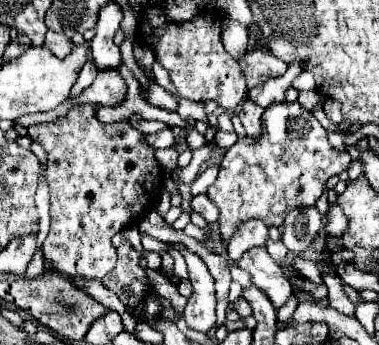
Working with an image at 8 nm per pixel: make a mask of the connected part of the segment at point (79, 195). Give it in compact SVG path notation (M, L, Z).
M80 105L52 123L30 125L28 137L38 141L48 155L46 181L50 189L50 233L44 241L44 257L54 263L54 269L66 273L68 279L104 279L116 265L116 249L112 237L126 225L136 223L144 215L156 209L160 201L160 189L164 177L160 163L154 157L154 149L146 145L146 133L134 129L126 119L114 123L102 123L96 117L100 105Z

